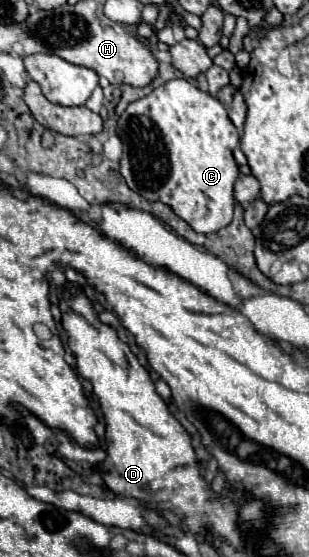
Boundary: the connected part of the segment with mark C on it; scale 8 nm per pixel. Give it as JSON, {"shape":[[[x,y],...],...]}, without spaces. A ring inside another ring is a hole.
{"shape":[[[171,79],[125,109],[117,121],[117,135],[123,141],[121,175],[135,193],[149,201],[169,205],[197,233],[213,233],[231,223],[235,205],[233,183],[239,177],[239,165],[233,157],[233,149],[239,145],[239,131],[217,97],[199,91],[185,79]]]}

